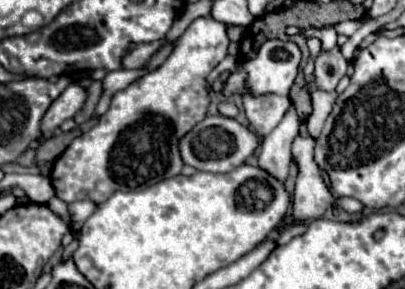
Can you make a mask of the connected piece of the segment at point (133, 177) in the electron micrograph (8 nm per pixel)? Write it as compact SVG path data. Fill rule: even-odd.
M213 17L195 19L177 39L165 63L119 91L99 123L79 135L55 161L51 183L61 201L73 203L93 199L107 201L115 191L143 191L163 179L181 173L183 161L177 143L199 121L209 107L207 75L225 59L229 47L227 27Z

